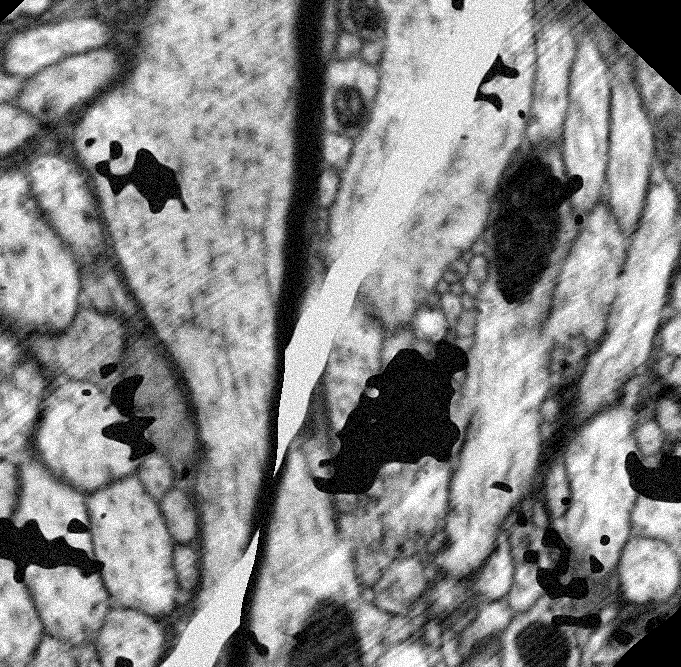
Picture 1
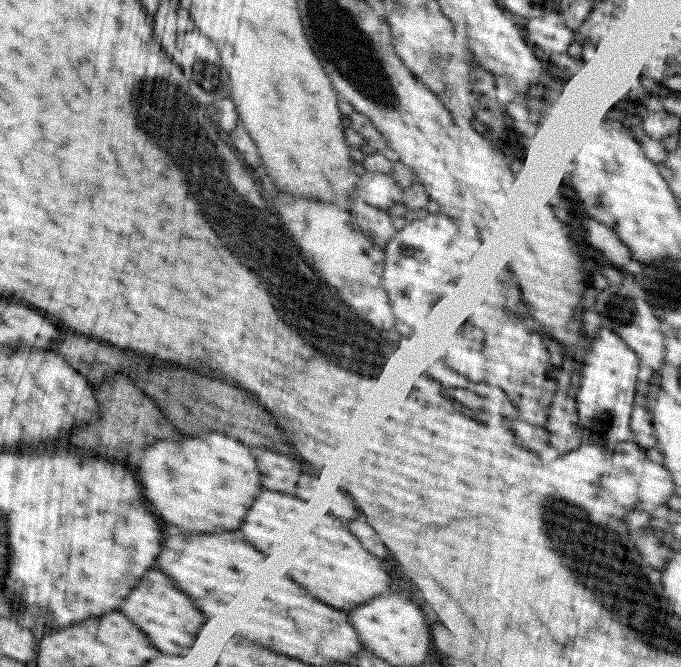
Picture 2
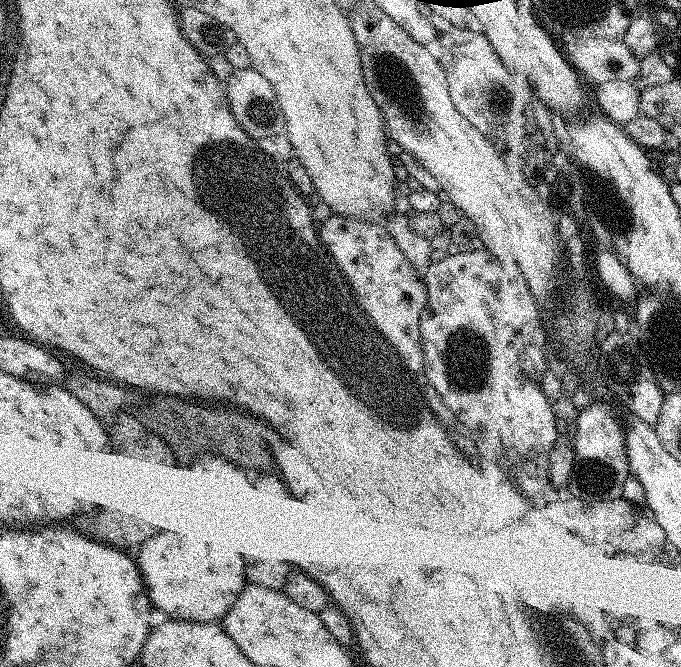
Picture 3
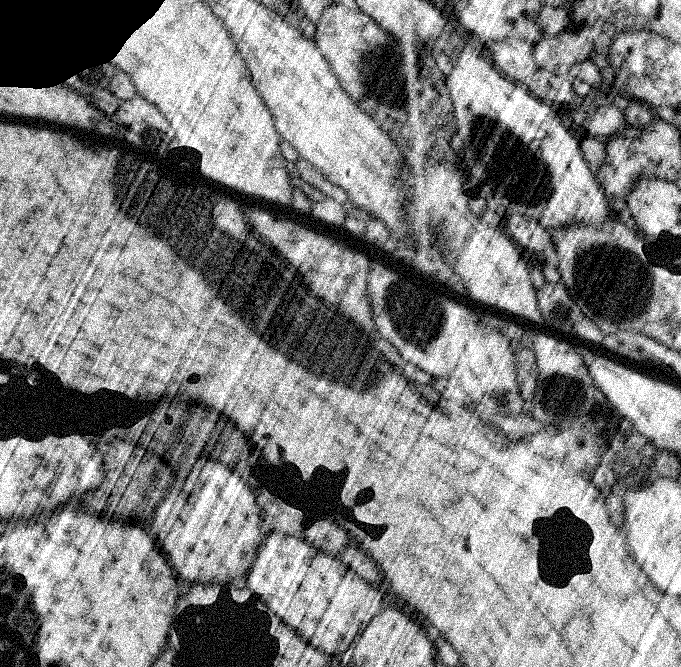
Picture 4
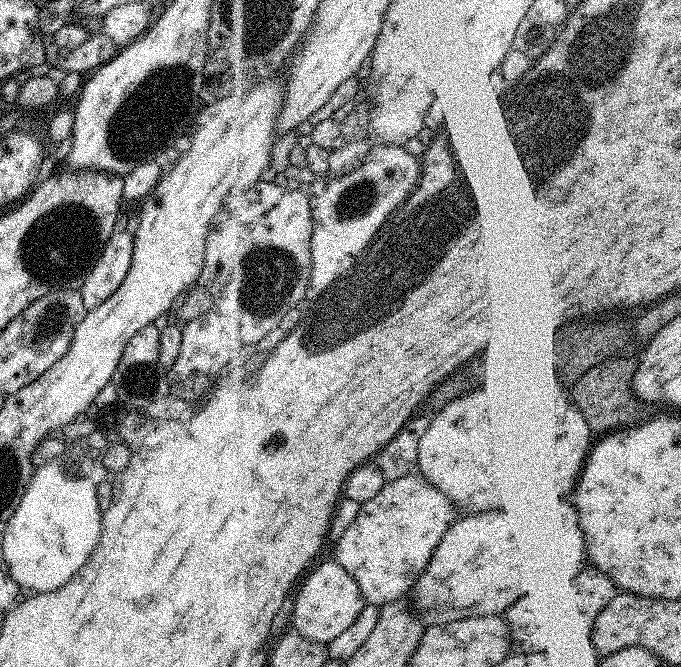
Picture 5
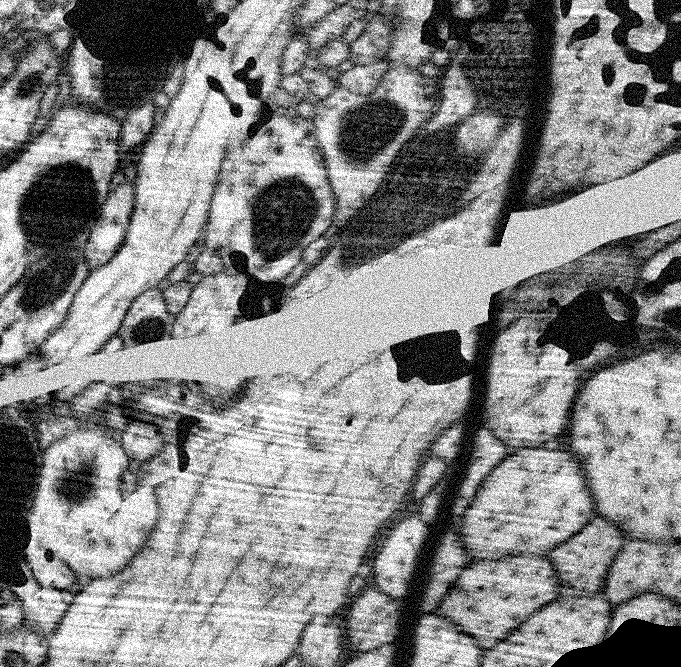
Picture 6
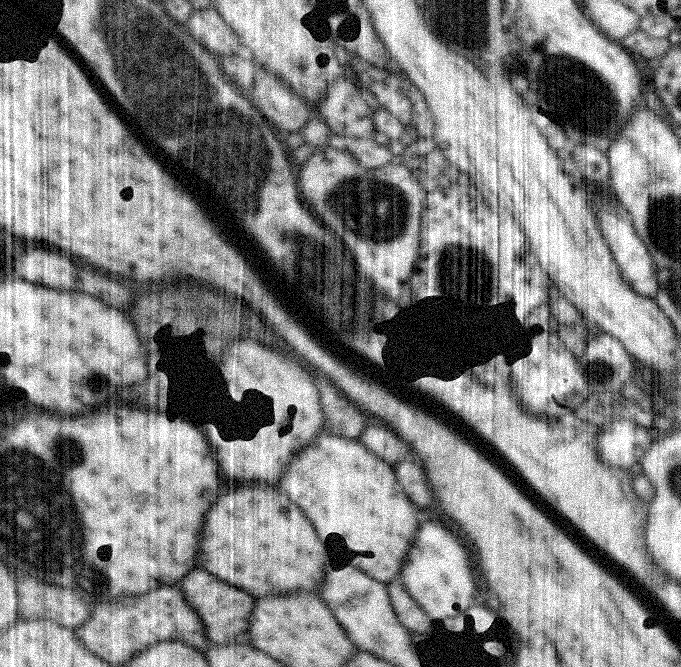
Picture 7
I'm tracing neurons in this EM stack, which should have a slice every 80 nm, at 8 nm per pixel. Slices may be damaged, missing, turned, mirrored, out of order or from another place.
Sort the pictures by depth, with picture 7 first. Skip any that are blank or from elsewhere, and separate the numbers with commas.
7, 6, 5, 4, 3, 2, 1

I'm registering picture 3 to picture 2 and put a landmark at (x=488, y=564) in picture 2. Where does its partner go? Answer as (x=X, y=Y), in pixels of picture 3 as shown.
(x=439, y=624)

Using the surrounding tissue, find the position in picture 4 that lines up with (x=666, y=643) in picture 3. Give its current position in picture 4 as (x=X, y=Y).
(x=664, y=507)

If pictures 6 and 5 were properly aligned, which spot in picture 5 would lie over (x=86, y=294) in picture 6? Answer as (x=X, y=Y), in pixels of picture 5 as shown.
(x=87, y=332)

